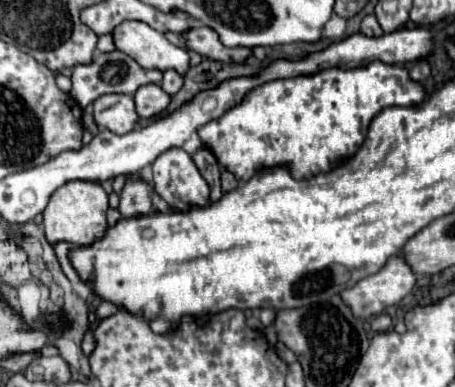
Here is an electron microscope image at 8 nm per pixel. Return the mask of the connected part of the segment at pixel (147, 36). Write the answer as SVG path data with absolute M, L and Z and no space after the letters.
M125 21L113 29L113 39L119 51L125 51L145 69L173 69L179 75L185 75L191 67L187 49L173 45L163 33L151 29L147 23Z

